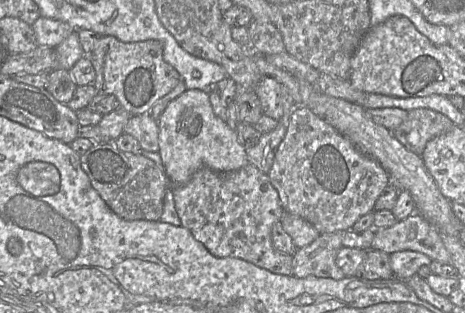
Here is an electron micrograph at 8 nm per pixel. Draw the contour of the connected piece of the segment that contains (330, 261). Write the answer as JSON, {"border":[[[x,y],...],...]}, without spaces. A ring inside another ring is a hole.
{"border":[[[345,231],[321,233],[313,242],[297,248],[293,254],[293,273],[295,277],[326,277],[342,279],[343,271],[336,264],[336,255],[342,248]]]}

